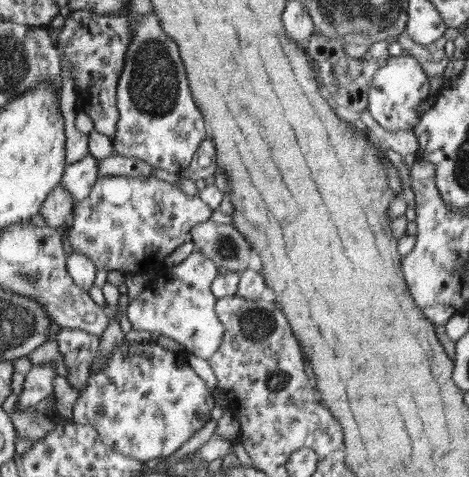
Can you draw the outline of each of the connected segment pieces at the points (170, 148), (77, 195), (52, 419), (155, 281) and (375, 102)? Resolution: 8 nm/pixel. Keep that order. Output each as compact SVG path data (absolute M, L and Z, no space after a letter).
M154 11L132 22L130 27L134 27L134 36L116 92L119 119L113 136L114 152L126 158L136 157L172 174L182 172L188 168L194 152L199 152L208 129L191 95L180 47L164 32L162 21Z
M88 153L80 162L67 165L61 184L66 186L66 192L72 194L73 204L76 206L88 199L98 178L98 160Z
M14 372L12 376L12 394L3 403L3 410L11 418L11 422L17 431L18 438L30 438L36 442L43 440L55 428L55 424L61 420L61 415L57 411L56 403L46 416L36 413L35 408L24 410L20 413L15 410L18 399L24 388L25 376Z
M194 250L186 260L176 266L169 268L165 261L160 261L156 262L156 266L148 266L146 273L153 276L152 282L136 299L132 299L128 303L128 309L126 309L132 329L146 330L146 332L153 333L154 336L164 334L182 344L185 352L195 354L198 358L208 361L208 358L212 357L212 354L215 354L216 350L220 348L220 342L224 337L224 325L220 322L215 310L218 299L213 292L210 292L210 284L215 282L216 276L218 276L216 263L199 250Z
M390 57L386 66L380 66L375 77L368 87L368 112L372 114L372 118L385 128L386 130L396 131L412 131L416 124L419 124L420 115L418 115L418 106L420 102L424 102L430 96L429 78L421 69L421 66L412 57Z

